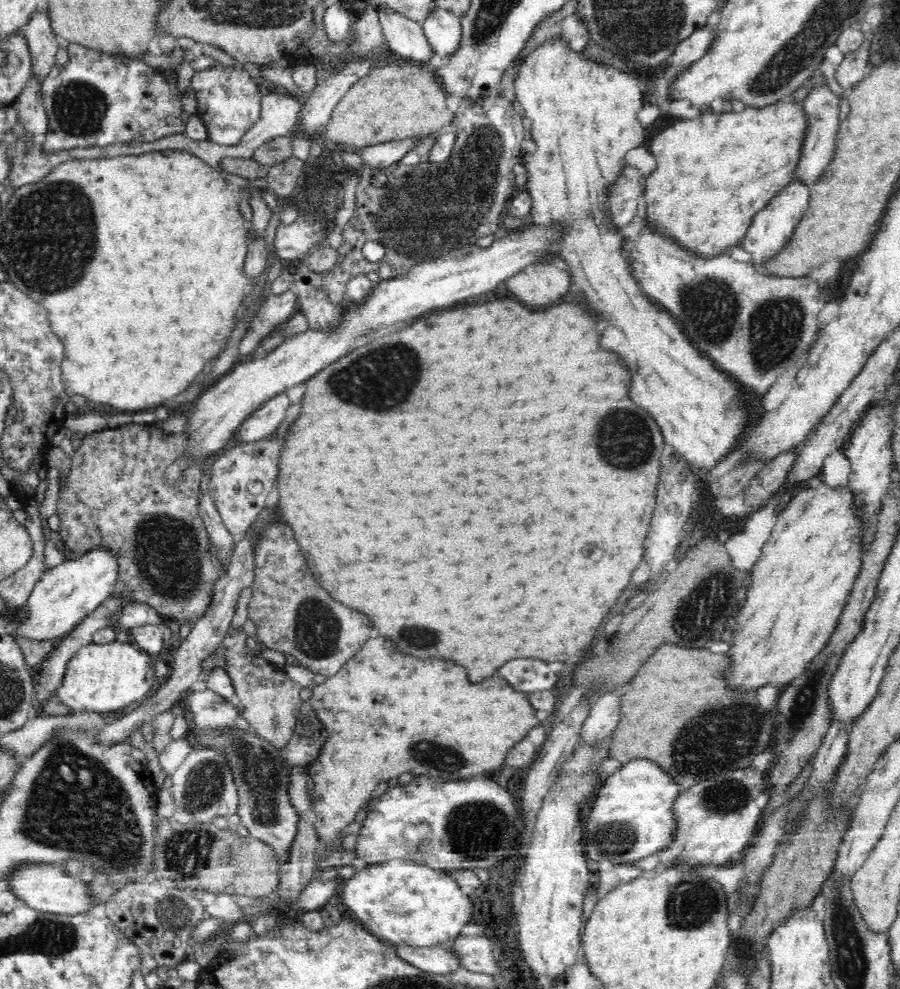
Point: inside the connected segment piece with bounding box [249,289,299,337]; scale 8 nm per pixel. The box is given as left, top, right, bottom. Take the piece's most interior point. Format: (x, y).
(277, 309)

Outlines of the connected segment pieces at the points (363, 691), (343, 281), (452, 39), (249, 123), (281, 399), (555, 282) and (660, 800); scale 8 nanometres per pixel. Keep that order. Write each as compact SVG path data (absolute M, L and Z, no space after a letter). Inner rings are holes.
M390 638L368 639L364 646L357 652L352 659L341 668L340 672L327 678L323 683L311 686L312 696L308 702L312 705L318 719L324 723L324 727L328 729L328 740L322 746L322 750L318 752L316 760L312 761L306 769L308 775L314 781L314 792L311 794L311 804L313 808L314 827L319 843L330 846L332 842L338 842L344 836L343 828L350 826L356 822L356 814L360 810L365 810L368 803L373 799L374 790L381 782L388 782L390 779L397 778L404 772L414 772L414 774L434 774L442 780L462 780L462 778L470 778L476 776L478 772L486 772L492 768L498 768L504 762L504 756L510 752L510 748L514 748L524 736L528 736L528 732L540 724L534 705L530 704L528 694L514 690L504 678L492 676L490 680L484 680L480 684L472 684L468 670L464 670L462 666L458 666L452 660L444 660L444 658L414 658L414 656L404 656L402 652L398 652L398 646L390 640Z
M497 88L494 93L474 100L462 97L455 113L459 131L451 157L446 163L438 166L432 162L409 165L400 161L387 167L363 165L355 190L356 208L343 226L344 242L337 248L338 262L330 272L321 274L326 301L339 306L347 299L345 290L348 281L358 275L377 272L381 264L390 264L396 271L396 277L403 277L414 265L432 262L447 252L474 246L483 236L493 234L502 224L506 206L517 192L514 166L522 163L521 148L526 127L524 121L526 118L520 105L508 100ZM380 173L387 176L387 182L377 188L372 185L371 179ZM372 240L378 241L385 248L385 255L378 262L369 262L362 253L364 244Z
M438 8L422 22L433 55L445 62L454 56L462 44L460 20L454 13Z
M214 61L206 70L194 71L191 81L183 84L178 80L179 68L168 68L162 70L163 77L169 84L181 85L191 88L196 92L198 98L197 115L206 125L209 140L222 146L230 146L241 140L243 134L250 130L258 120L262 112L264 94L260 92L258 83L252 78L250 72L244 70L240 62L234 66Z
M285 393L277 394L267 400L238 428L237 442L250 442L267 439L272 436L282 420L286 418L286 412L290 408L290 396Z
M549 262L532 264L522 272L510 276L506 286L530 306L548 304L550 300L562 296L572 286L571 274Z
M631 760L622 764L604 782L587 819L584 851L592 861L608 859L614 865L632 864L666 851L674 842L679 828L675 812L677 799L686 791L674 777L654 760Z

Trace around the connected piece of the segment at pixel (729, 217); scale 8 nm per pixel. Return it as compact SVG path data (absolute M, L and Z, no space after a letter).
M782 100L767 104L766 106L745 106L742 112L722 112L718 115L716 112L701 111L700 116L693 119L681 119L671 126L659 132L651 140L649 140L649 150L654 154L657 160L656 168L651 172L651 175L646 179L645 186L645 203L646 203L646 220L650 220L661 233L668 233L674 237L682 246L702 255L703 257L716 256L718 253L723 253L732 246L740 245L741 240L745 237L747 230L750 228L754 216L758 214L765 206L778 195L780 191L789 187L796 179L795 172L802 156L802 148L806 142L806 136L810 132L810 119L806 113L804 102L792 100L790 102L782 102Z

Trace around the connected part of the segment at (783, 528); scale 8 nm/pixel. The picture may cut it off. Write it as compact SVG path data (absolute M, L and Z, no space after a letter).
M821 481L816 488L806 488L802 492L798 492L796 498L791 498L792 502L784 504L784 512L780 516L780 520L776 522L774 530L770 538L766 541L766 544L761 548L761 555L758 559L758 564L754 566L752 570L752 576L754 576L754 590L750 592L748 596L748 602L746 602L746 608L742 610L744 614L740 616L740 622L742 622L742 628L744 632L742 634L736 634L734 636L734 642L732 642L732 652L730 656L736 660L736 668L734 668L734 674L732 674L732 684L734 688L740 688L746 690L746 688L760 688L768 682L776 682L780 687L786 688L790 680L794 680L800 676L800 673L810 664L810 661L826 646L826 643L830 640L832 633L838 626L840 616L843 608L846 606L847 598L850 596L850 592L862 570L863 556L862 552L865 552L866 545L864 544L866 528L865 528L865 516L862 516L861 508L857 505L856 495L854 491L850 490L849 485L843 487L832 487L824 481Z

